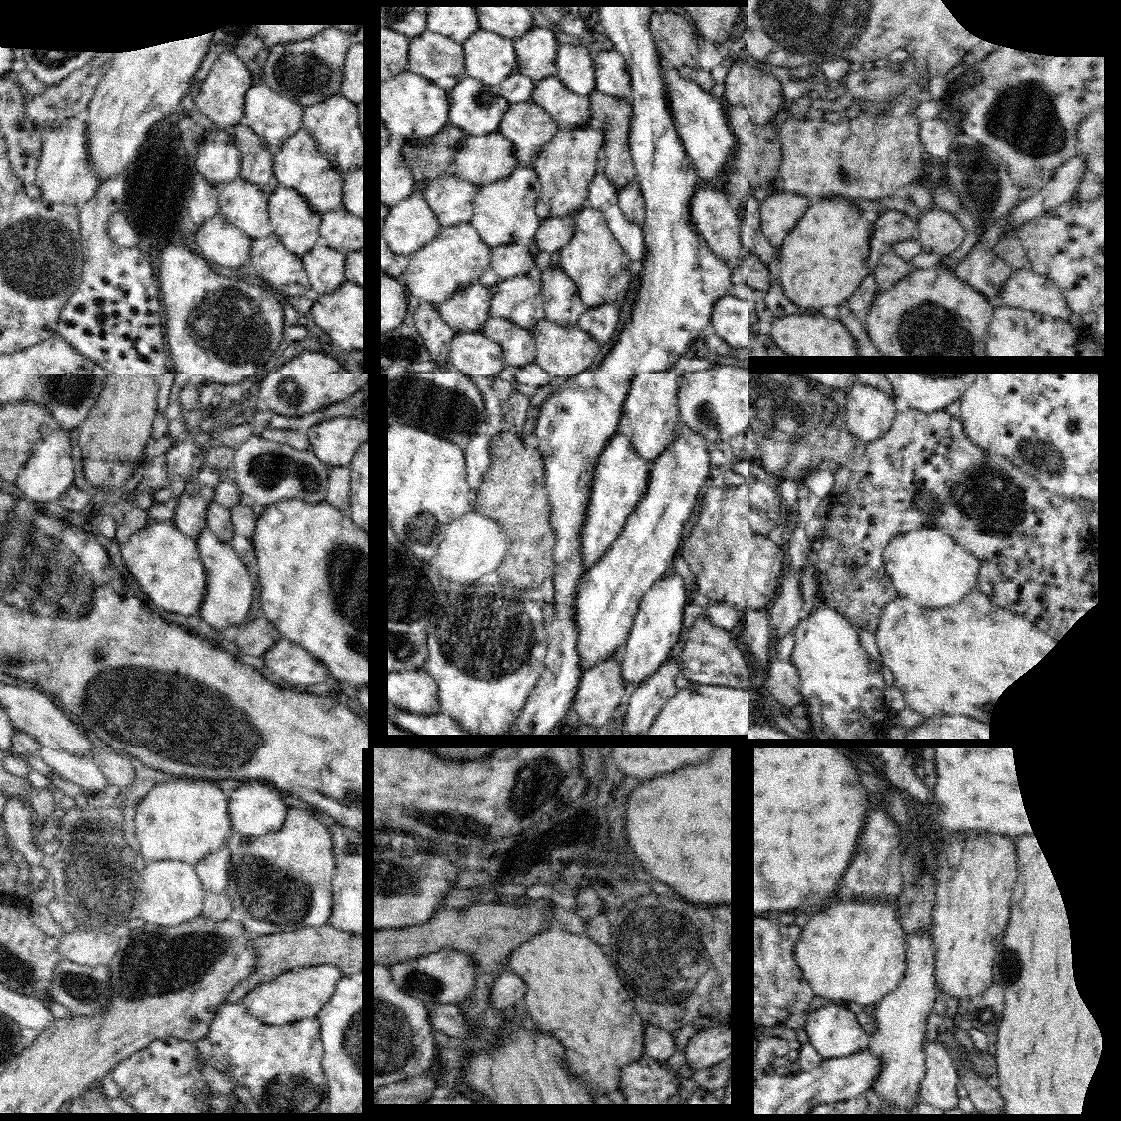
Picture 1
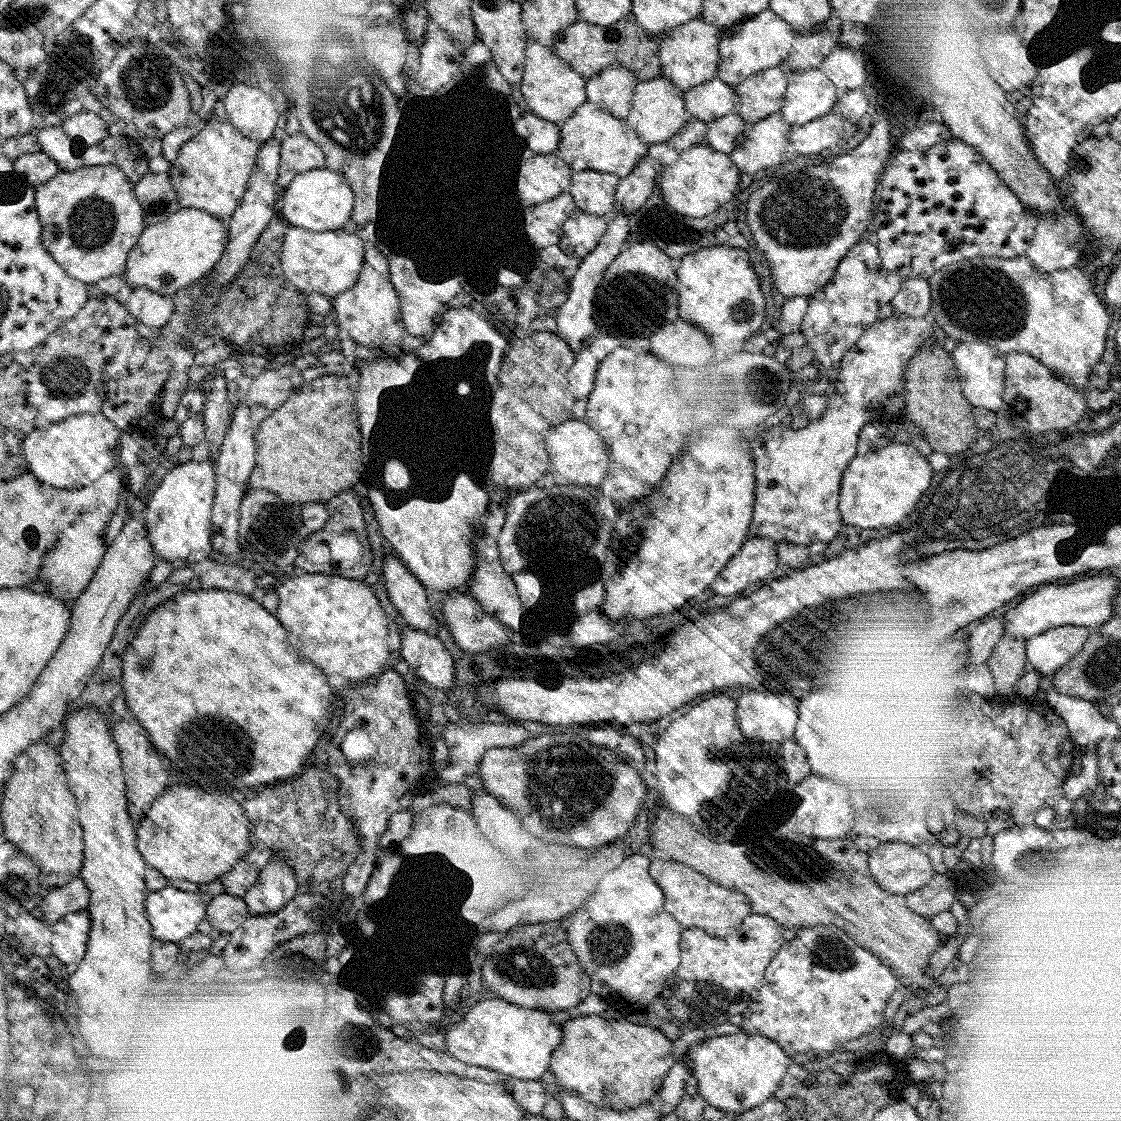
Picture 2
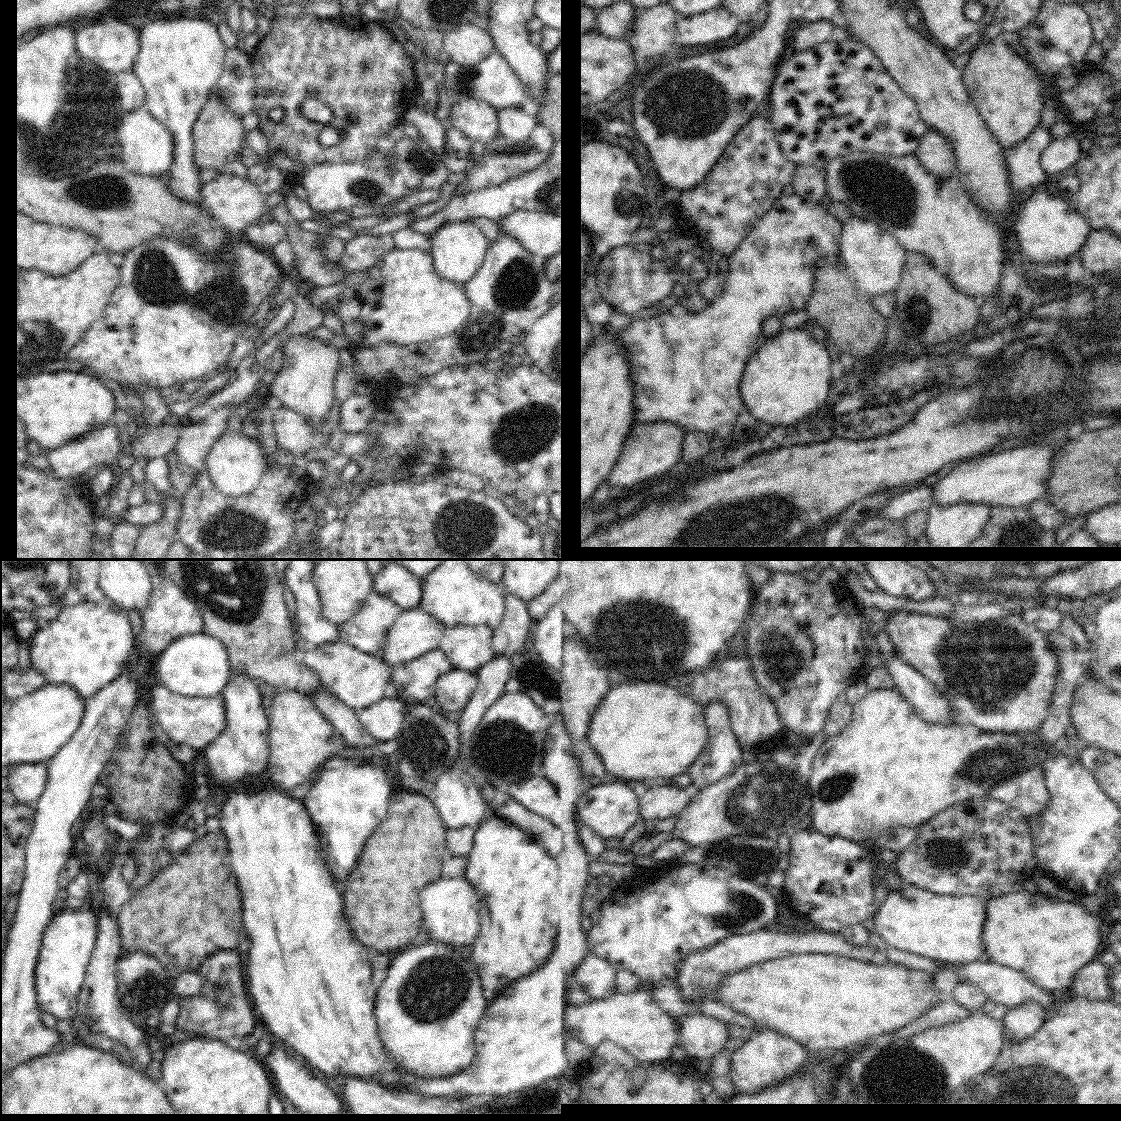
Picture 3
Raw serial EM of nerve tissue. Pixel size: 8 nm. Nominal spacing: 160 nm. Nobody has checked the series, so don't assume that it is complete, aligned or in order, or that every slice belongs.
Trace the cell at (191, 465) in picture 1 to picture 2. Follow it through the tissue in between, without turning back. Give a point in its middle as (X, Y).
(840, 313)

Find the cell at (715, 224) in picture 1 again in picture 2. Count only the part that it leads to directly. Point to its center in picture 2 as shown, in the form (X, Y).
(385, 47)

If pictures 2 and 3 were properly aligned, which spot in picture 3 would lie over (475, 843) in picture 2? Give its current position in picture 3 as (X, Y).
(912, 735)

